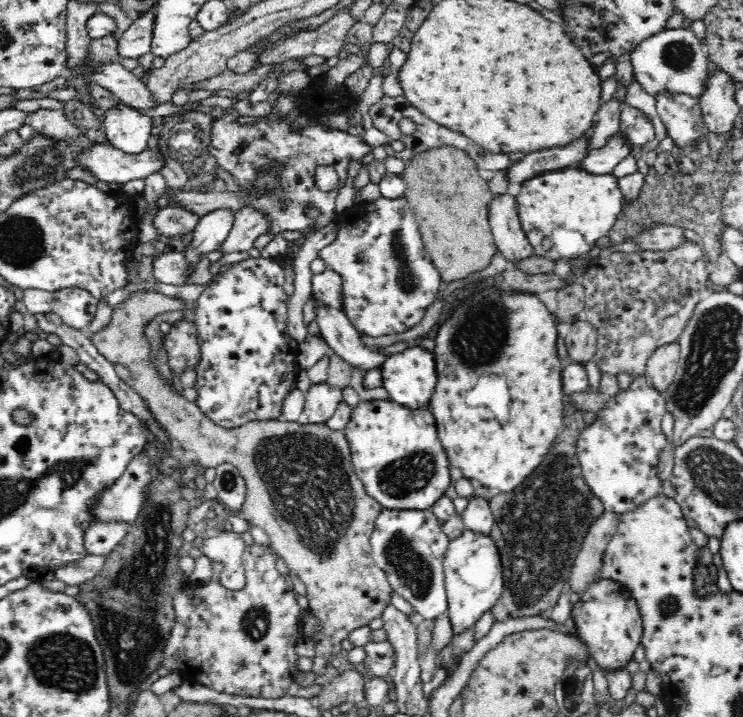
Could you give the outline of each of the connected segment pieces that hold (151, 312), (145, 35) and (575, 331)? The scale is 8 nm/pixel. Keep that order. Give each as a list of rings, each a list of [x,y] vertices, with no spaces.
[[[137,290],[128,300],[113,307],[110,322],[102,330],[89,336],[89,339],[102,356],[130,370],[128,383],[143,400],[159,427],[167,433],[168,438],[176,440],[182,449],[193,450],[198,456],[199,465],[214,468],[230,462],[238,467],[242,477],[246,479],[247,493],[240,510],[234,514],[266,531],[269,545],[274,552],[290,570],[294,570],[294,574],[306,586],[308,609],[319,622],[319,629],[316,629],[312,636],[316,645],[316,652],[312,658],[312,674],[324,676],[328,660],[334,654],[342,652],[342,642],[348,639],[354,630],[370,624],[372,620],[382,618],[386,608],[393,605],[392,587],[386,573],[374,564],[370,546],[376,518],[382,512],[383,506],[369,495],[364,483],[356,475],[344,430],[330,428],[326,423],[299,424],[296,421],[288,422],[281,419],[256,420],[240,428],[227,429],[212,422],[196,403],[190,402],[176,390],[171,380],[164,379],[154,363],[155,359],[152,358],[152,346],[146,339],[146,326],[159,314],[181,310],[184,307],[182,298],[167,296],[155,290]]]
[[[150,10],[132,22],[129,28],[118,39],[119,58],[136,58],[151,50],[152,29],[154,24],[153,11]]]
[[[580,318],[578,323],[572,324],[565,336],[568,354],[574,363],[586,363],[592,360],[596,348],[595,328]]]

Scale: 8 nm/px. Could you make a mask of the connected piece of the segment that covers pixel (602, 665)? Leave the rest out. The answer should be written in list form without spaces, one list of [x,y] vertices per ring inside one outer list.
[[[609,580],[590,582],[581,593],[581,599],[573,604],[571,617],[574,634],[587,649],[591,665],[608,675],[626,668],[633,659],[643,633],[637,604],[629,595]]]

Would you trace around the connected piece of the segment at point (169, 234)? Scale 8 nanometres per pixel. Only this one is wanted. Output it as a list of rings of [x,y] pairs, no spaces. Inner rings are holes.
[[[175,205],[159,209],[152,216],[152,224],[156,228],[156,233],[169,239],[174,238],[174,236],[191,234],[199,220],[200,218],[196,215],[192,215],[192,213]]]

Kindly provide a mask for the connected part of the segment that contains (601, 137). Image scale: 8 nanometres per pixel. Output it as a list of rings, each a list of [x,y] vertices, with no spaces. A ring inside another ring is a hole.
[[[614,96],[600,104],[598,118],[596,118],[600,124],[594,128],[596,134],[594,134],[592,140],[588,140],[588,144],[585,146],[586,150],[596,150],[606,146],[607,139],[618,132],[620,124],[619,114],[623,105],[624,100]]]

